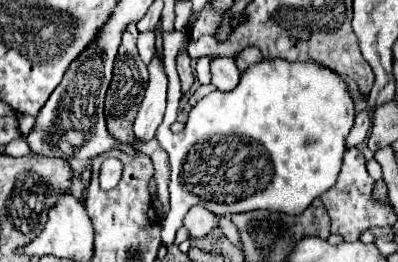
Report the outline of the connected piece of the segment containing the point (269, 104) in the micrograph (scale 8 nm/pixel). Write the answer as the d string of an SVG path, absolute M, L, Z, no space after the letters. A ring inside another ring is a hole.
M161 30L161 34L163 37L163 64L168 77L168 91L165 115L161 125L156 131L155 138L158 140L161 147L169 153L169 161L171 161L171 181L169 181L169 205L171 205L171 211L167 213L167 217L165 217L163 225L161 225L161 237L163 237L163 243L165 243L165 245L173 245L173 241L175 241L175 231L181 227L185 213L187 213L193 205L203 205L205 209L211 209L215 215L235 215L235 213L245 213L245 211L253 211L253 209L283 211L283 213L301 213L303 209L307 209L307 205L311 205L313 199L317 199L321 193L325 193L329 187L335 185L337 175L339 175L339 169L341 169L343 153L347 151L347 147L345 147L345 137L347 137L347 133L351 131L351 127L353 127L353 117L355 117L353 99L351 99L351 95L349 95L349 91L347 91L345 81L343 81L337 73L331 73L331 69L325 69L325 67L315 65L315 63L295 65L295 63L287 63L287 61L267 61L267 59L263 59L261 63L251 65L251 67L241 75L241 81L239 81L239 85L237 85L233 91L229 91L229 93L213 91L211 95L203 97L203 99L189 111L189 119L187 119L187 123L185 123L185 129L183 129L181 133L176 134L170 130L170 126L177 119L178 103L181 94L180 79L176 70L175 61L177 53L187 48L189 37L185 30L174 30L172 32ZM207 151L211 153L211 189L195 189L195 185L201 183L203 173L207 173ZM231 171L233 171L233 173L239 171L239 177L229 177Z

